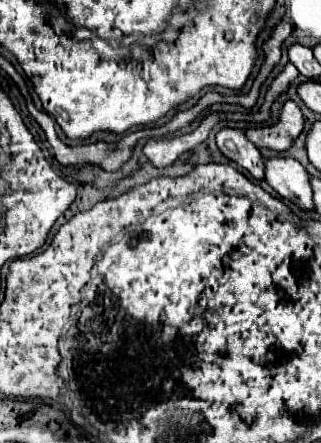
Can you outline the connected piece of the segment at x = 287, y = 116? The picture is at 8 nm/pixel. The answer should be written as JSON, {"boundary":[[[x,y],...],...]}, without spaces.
{"boundary":[[[289,100],[289,102],[285,102],[285,106],[281,110],[279,124],[275,124],[273,128],[247,130],[245,134],[259,148],[285,152],[291,148],[295,138],[299,138],[299,134],[303,132],[303,124],[305,124],[305,116],[303,116],[301,108]]]}

